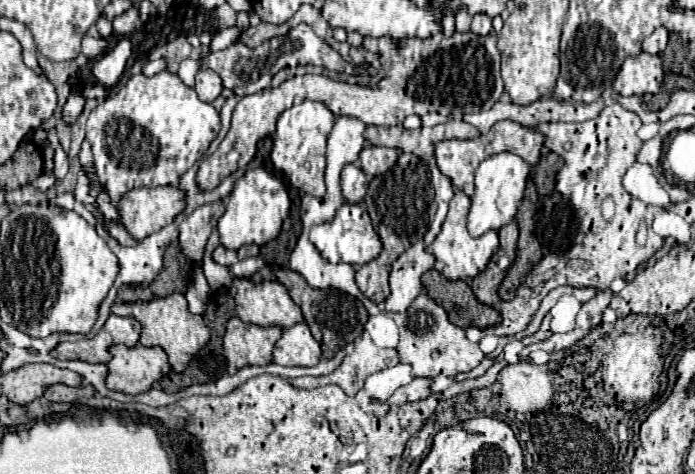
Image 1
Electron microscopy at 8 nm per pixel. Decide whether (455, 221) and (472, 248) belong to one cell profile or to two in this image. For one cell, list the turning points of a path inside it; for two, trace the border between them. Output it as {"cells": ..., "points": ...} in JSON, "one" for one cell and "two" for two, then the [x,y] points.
{"cells":"one","points":[[460,236]]}

